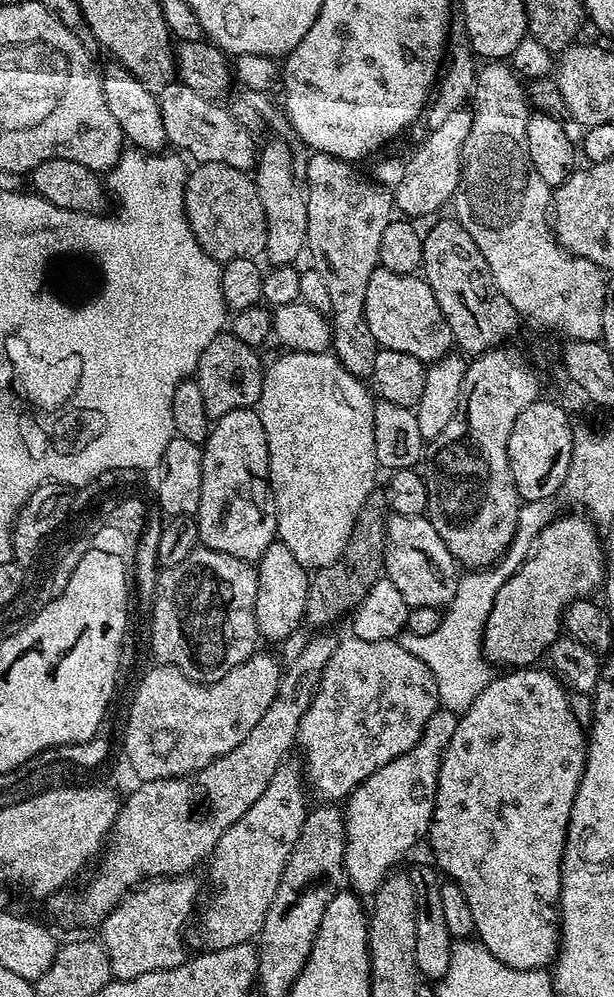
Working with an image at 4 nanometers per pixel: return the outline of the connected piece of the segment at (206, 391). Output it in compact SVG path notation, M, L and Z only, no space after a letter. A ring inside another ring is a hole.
M231 330L219 332L214 342L202 350L194 379L198 390L202 390L202 403L206 405L209 418L259 405L265 370L265 365L260 364L260 354L257 349L246 346Z

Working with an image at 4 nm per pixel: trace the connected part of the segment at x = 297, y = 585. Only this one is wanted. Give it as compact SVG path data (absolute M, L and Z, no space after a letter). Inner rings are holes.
M279 542L266 546L266 554L262 554L256 564L258 574L258 594L254 602L256 628L266 641L281 642L292 631L301 627L308 597L309 569L303 568L290 554L290 549Z

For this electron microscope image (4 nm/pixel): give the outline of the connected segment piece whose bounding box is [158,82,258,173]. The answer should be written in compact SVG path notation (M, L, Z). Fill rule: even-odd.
M179 82L163 88L158 93L158 99L162 110L162 122L166 125L168 142L173 149L181 148L176 150L185 157L193 156L196 164L222 162L226 166L234 166L234 170L246 173L251 173L255 169L258 144L252 141L255 140L253 133L245 129L223 103L202 98L202 94L194 94L190 86Z

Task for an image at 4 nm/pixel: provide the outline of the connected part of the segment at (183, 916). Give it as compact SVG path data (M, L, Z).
M185 874L145 880L126 893L122 902L118 902L118 906L114 906L112 913L100 923L98 939L110 958L110 970L115 979L129 980L184 964L184 927L200 896L200 884L194 877Z

